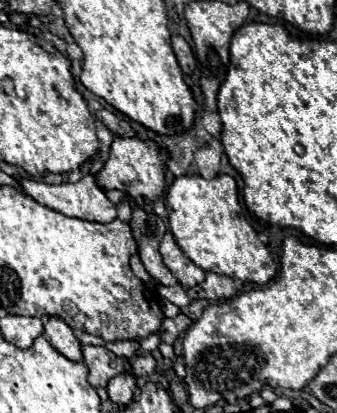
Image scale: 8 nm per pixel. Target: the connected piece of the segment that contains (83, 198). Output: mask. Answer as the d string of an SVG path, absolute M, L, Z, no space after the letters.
M91 172L88 173L88 177L84 177L78 183L62 183L62 185L48 185L48 183L34 181L28 177L16 177L16 181L20 183L20 187L26 195L30 195L38 203L42 203L54 211L60 211L68 217L78 217L78 219L98 221L98 223L108 223L108 221L116 219L116 205L104 195L102 189L98 189L94 185L94 177Z

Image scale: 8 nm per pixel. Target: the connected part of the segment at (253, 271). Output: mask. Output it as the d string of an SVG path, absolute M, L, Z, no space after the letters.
M200 175L176 177L166 193L170 231L186 253L186 257L204 271L264 285L276 275L276 263L258 239L258 233L246 219L240 217L242 205L238 201L238 187L230 175L204 179Z

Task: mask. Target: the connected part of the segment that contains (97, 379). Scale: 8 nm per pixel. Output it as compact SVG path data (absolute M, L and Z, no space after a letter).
M82 345L84 363L88 367L88 383L92 387L106 387L108 379L125 371L121 358L100 345Z

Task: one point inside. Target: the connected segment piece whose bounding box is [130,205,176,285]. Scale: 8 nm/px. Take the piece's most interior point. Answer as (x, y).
(147, 229)

